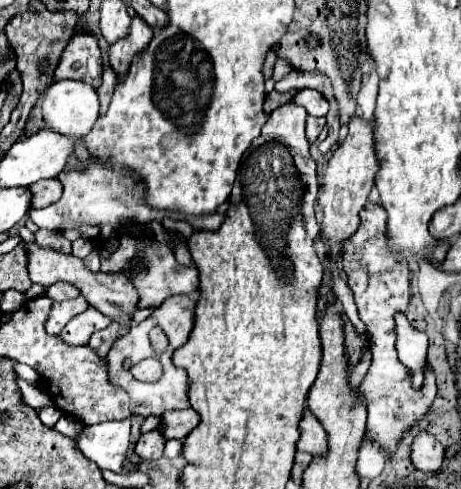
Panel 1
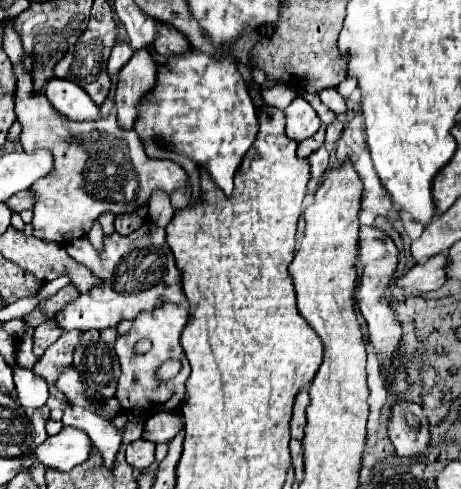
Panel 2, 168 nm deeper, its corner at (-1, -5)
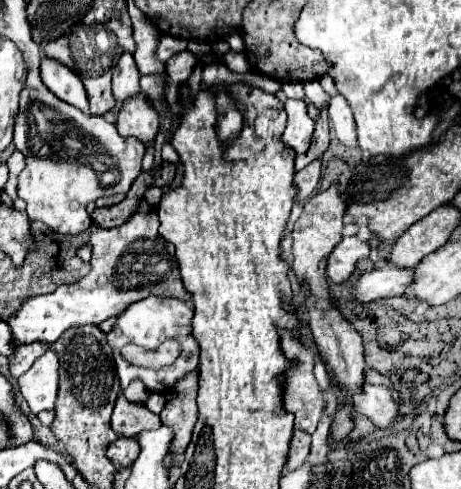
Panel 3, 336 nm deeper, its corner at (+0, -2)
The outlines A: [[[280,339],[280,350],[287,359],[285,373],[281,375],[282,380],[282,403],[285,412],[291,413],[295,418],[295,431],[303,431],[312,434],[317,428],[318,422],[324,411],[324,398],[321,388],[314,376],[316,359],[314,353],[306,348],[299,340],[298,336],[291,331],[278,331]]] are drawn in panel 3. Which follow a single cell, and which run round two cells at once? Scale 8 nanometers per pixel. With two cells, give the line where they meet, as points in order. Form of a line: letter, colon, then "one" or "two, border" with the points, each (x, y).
A: one

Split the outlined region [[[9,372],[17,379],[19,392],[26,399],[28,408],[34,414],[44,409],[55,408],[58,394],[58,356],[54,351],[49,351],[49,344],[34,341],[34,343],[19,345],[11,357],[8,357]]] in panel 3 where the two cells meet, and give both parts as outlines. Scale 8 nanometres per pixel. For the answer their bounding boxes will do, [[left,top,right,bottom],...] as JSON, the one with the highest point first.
[[8,341,49,379],[17,350,58,414]]

